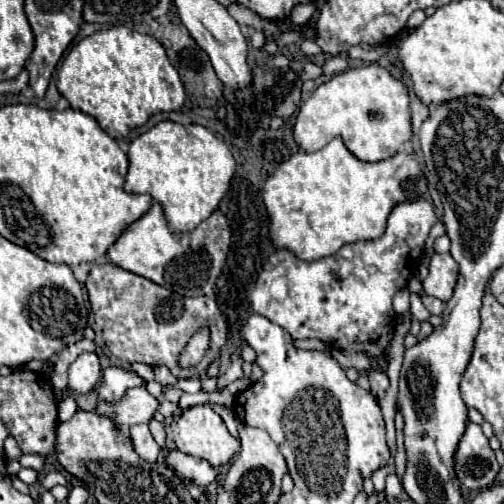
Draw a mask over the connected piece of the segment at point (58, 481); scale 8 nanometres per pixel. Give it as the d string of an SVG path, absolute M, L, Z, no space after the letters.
M51 471L45 475L42 484L47 490L50 490L56 485L67 487L69 483L62 473L58 471Z

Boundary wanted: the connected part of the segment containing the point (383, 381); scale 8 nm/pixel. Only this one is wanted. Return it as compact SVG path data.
M369 372L369 382L371 382L371 394L379 402L389 388L389 378L383 372Z

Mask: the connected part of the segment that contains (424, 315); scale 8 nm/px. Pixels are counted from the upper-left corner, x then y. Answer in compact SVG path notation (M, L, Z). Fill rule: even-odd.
M411 294L411 314L413 314L413 318L417 318L419 322L429 320L429 312L427 312L427 308L421 304L419 294Z

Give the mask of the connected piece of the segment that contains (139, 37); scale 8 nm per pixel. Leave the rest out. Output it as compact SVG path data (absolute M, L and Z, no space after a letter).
M121 24L99 30L93 36L83 38L67 52L57 72L57 90L69 100L73 110L93 116L113 140L123 140L133 128L143 126L153 114L181 110L185 102L183 82L173 64L169 64L163 46L153 36L139 34Z

